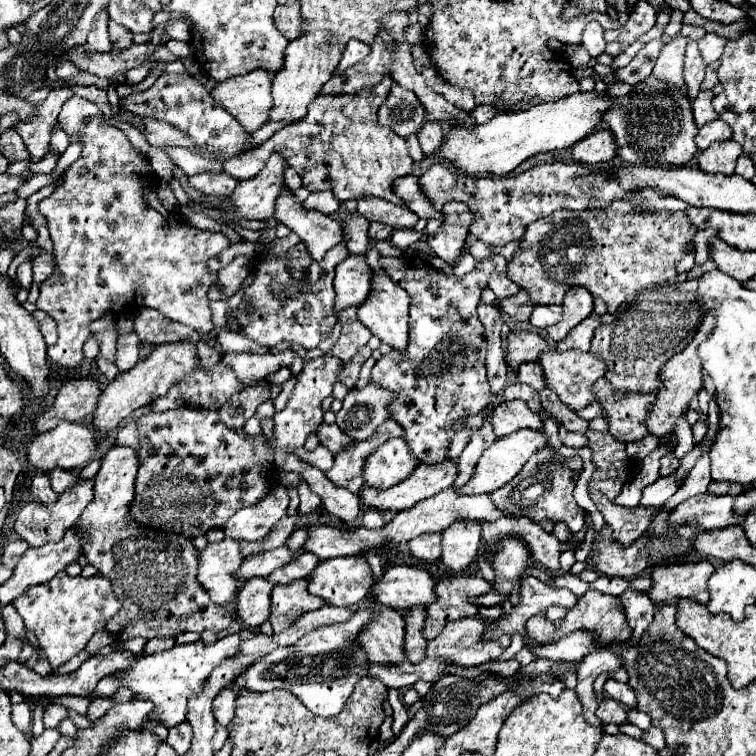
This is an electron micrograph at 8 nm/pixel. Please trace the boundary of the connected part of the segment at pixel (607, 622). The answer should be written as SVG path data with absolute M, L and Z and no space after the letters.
M588 590L578 604L566 614L566 618L558 620L556 624L556 634L552 636L552 642L560 640L562 636L574 632L574 630L586 630L594 634L594 644L598 646L608 646L612 642L624 642L630 638L630 628L626 624L626 615L623 611L621 600L618 597L602 594L596 590Z

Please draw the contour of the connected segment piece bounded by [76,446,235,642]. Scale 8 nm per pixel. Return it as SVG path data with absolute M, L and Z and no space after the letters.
M112 448L104 458L102 466L96 474L94 482L94 498L82 512L82 516L76 522L82 552L88 558L88 562L98 568L102 576L106 576L112 582L114 596L122 602L122 608L118 614L114 614L106 630L116 640L130 640L136 636L142 636L146 640L156 636L178 636L182 632L194 630L194 632L220 632L227 629L235 618L235 614L224 607L214 604L204 586L198 582L198 550L194 548L192 540L188 536L182 536L178 532L164 532L156 528L148 528L142 524L134 524L130 516L130 506L134 500L134 482L138 474L140 460L132 448Z

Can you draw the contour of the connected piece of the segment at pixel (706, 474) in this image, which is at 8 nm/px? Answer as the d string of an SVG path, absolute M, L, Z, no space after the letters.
M704 454L696 462L696 466L690 470L684 484L678 488L678 492L672 498L668 498L666 504L660 508L676 508L682 500L688 500L694 494L702 494L706 490L706 486L710 484L710 480L712 480L710 478L710 458L708 458L708 454Z

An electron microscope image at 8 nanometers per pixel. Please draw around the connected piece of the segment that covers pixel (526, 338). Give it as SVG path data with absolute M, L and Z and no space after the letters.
M510 332L508 334L508 350L506 350L506 362L510 368L518 370L524 362L538 362L538 356L542 352L548 352L550 344L536 332Z

